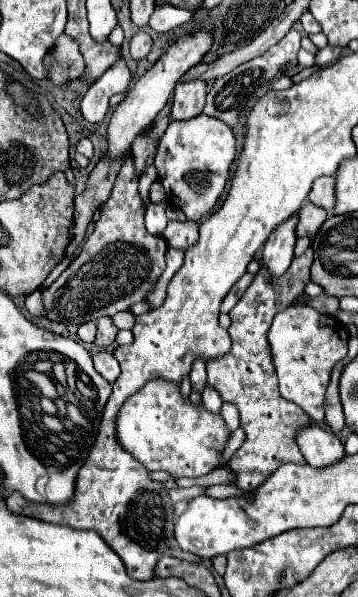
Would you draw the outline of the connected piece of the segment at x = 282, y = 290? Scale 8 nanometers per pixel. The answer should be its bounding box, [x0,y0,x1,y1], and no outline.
[207,249,313,491]

